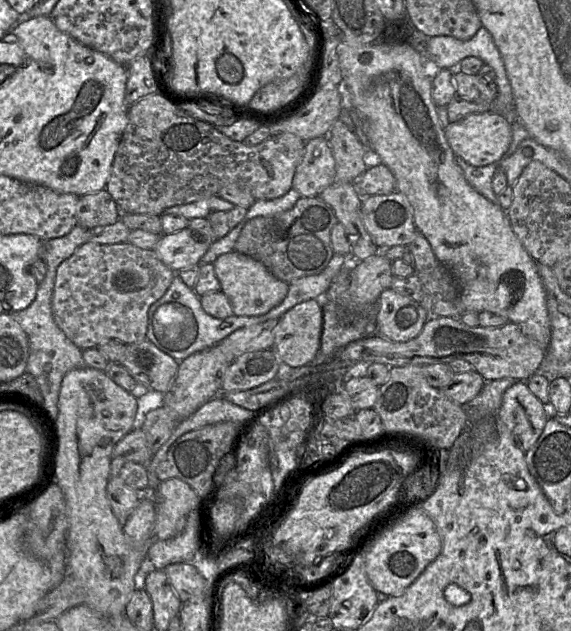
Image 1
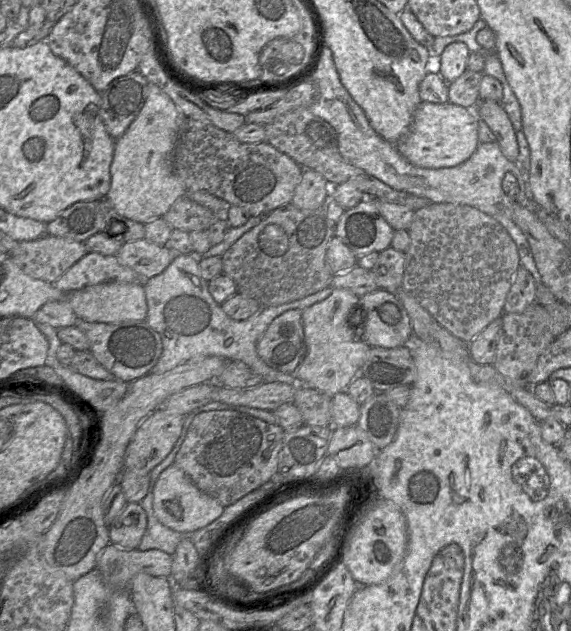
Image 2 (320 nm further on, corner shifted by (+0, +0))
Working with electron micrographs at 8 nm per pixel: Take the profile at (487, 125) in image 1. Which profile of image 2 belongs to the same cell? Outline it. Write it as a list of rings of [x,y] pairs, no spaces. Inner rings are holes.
[[[422,102],[417,108],[407,135],[397,144],[399,153],[411,164],[420,168],[446,168],[457,166],[466,161],[476,150],[478,140],[478,117],[473,112],[475,106],[463,107],[446,103]]]

